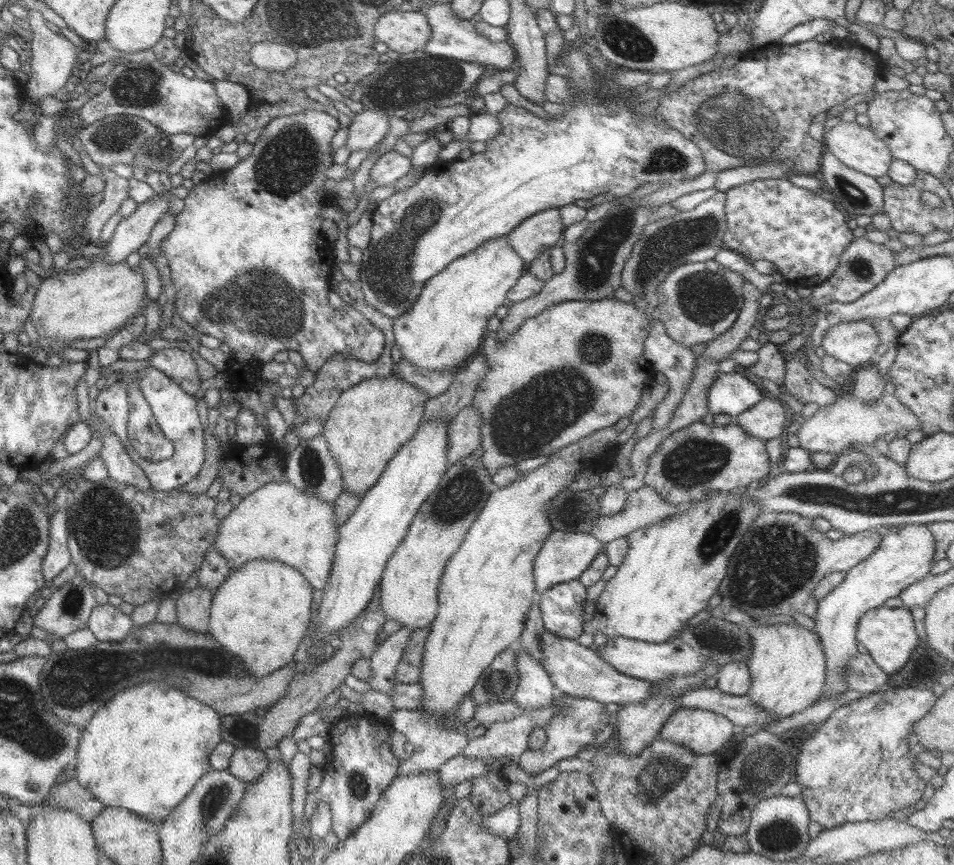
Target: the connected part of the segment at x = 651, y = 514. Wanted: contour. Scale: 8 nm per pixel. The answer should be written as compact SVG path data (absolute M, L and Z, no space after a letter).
M641 486L637 491L626 494L625 505L617 515L600 516L587 533L604 546L629 532L664 522L665 518L678 512L681 512L680 506L668 504L651 488Z

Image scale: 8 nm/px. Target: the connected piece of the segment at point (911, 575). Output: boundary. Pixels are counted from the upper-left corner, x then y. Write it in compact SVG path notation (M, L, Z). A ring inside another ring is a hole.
M925 525L889 527L881 536L877 549L873 550L868 558L846 570L839 585L817 601L812 620L815 623L815 635L820 640L825 657L825 678L820 698L835 696L847 690L843 679L845 664L853 654L858 653L855 632L859 617L864 612L883 605L887 598L899 596L906 586L929 575L933 564L934 542Z

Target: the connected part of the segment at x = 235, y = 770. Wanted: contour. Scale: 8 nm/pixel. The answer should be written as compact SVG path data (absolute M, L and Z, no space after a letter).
M234 748L228 761L226 771L244 783L257 781L265 773L267 758L260 750L251 748Z

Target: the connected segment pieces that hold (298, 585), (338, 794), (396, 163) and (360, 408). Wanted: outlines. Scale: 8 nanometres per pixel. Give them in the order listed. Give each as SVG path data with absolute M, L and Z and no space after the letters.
M275 560L245 562L214 590L208 629L217 644L243 665L253 679L267 676L293 658L309 623L312 586L297 570Z
M366 713L349 715L349 718L337 716L333 719L330 723L327 738L325 738L325 741L330 745L330 749L327 751L324 761L320 765L323 779L316 789L306 793L302 816L309 819L311 814L313 814L313 810L315 810L315 806L319 802L325 802L329 806L331 832L335 834L338 840L349 838L349 835L353 834L353 830L361 826L362 822L365 822L365 819L369 816L371 810L373 810L373 806L375 806L379 795L385 790L385 787L391 782L391 779L395 777L397 772L397 763L399 762L396 761L390 752L389 734L391 730L392 728L385 720L382 721Z
M394 151L385 152L373 162L369 170L369 181L373 181L376 187L394 184L409 171L409 167L410 160L405 156Z
M393 376L363 379L339 394L320 434L339 465L343 492L361 498L374 486L393 453L415 434L427 399L417 387Z

